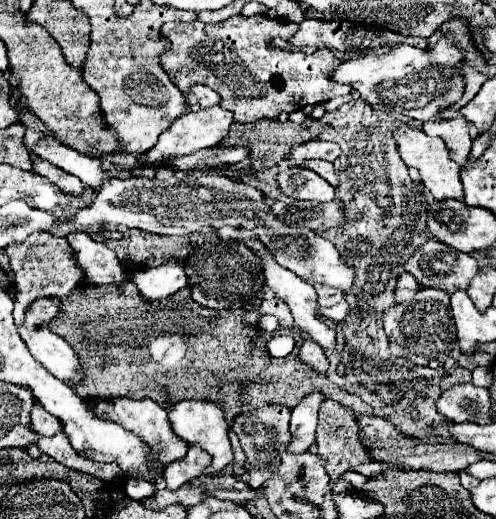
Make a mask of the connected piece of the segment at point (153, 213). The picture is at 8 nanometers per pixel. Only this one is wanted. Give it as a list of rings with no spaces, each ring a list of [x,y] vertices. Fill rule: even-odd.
[[[176,171],[170,179],[140,179],[128,181],[110,179],[104,183],[94,203],[68,219],[76,229],[108,223],[118,227],[136,227],[160,235],[188,235],[204,227],[234,227],[248,229],[274,255],[276,263],[296,273],[306,281],[332,285],[340,291],[352,287],[354,269],[340,261],[336,247],[308,229],[294,229],[284,225],[268,207],[266,195],[238,179],[210,173],[182,173]]]

